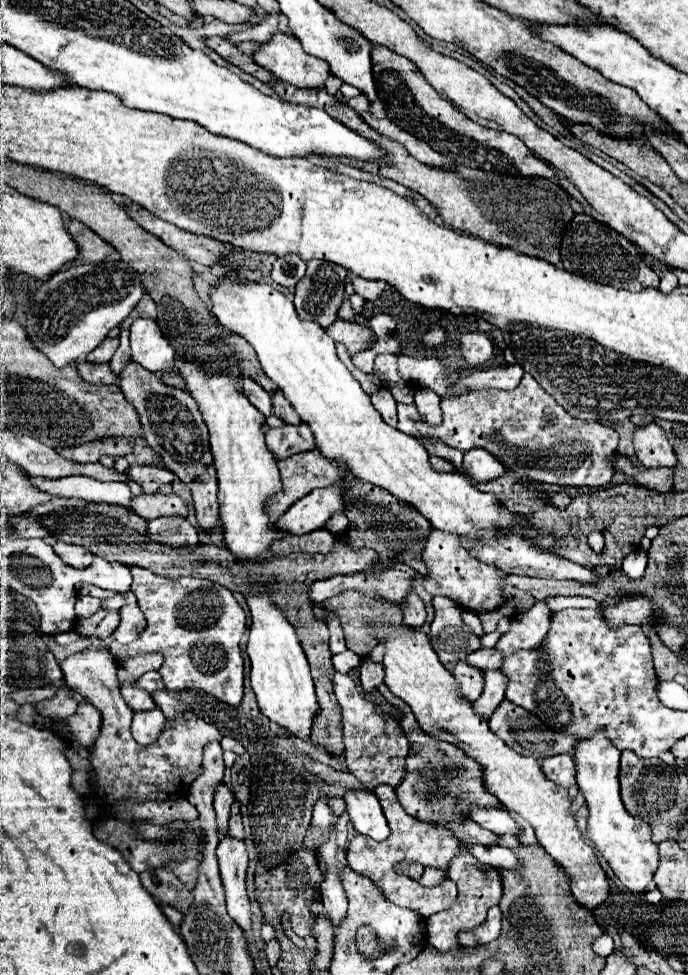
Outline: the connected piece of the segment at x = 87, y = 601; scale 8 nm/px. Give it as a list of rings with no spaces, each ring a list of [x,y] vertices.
[[[79,596],[75,604],[75,612],[79,619],[85,619],[101,607],[101,601],[90,596]]]

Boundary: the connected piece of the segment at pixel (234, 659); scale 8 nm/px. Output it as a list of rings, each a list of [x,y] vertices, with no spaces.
[[[130,567],[130,573],[134,577],[132,583],[132,593],[138,597],[138,605],[146,615],[146,629],[138,635],[138,639],[132,645],[120,645],[116,639],[110,639],[110,653],[122,661],[128,657],[136,657],[142,653],[160,653],[164,657],[162,667],[158,673],[162,675],[162,681],[168,691],[204,691],[206,695],[230,705],[238,707],[242,701],[242,671],[244,671],[244,661],[240,655],[240,639],[246,631],[246,615],[244,609],[238,605],[238,601],[232,597],[232,593],[208,579],[170,579],[156,575],[148,569],[142,567]]]

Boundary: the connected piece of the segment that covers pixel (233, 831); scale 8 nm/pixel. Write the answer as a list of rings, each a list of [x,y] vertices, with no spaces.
[[[234,801],[232,805],[232,813],[230,813],[230,837],[234,839],[242,839],[246,837],[244,833],[244,825],[242,825],[242,815],[240,815],[240,801]]]

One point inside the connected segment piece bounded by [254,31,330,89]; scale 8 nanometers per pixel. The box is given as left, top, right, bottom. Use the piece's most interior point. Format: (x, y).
(283, 55)

